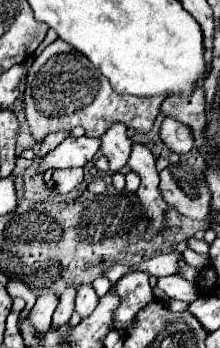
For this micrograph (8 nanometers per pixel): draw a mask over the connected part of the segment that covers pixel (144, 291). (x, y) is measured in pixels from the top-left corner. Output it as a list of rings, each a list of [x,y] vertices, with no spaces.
[[[131,272],[123,276],[115,286],[115,292],[119,292],[121,306],[115,312],[115,328],[121,332],[127,332],[139,310],[143,310],[147,304],[155,300],[153,290],[149,286],[149,274],[145,272]]]

